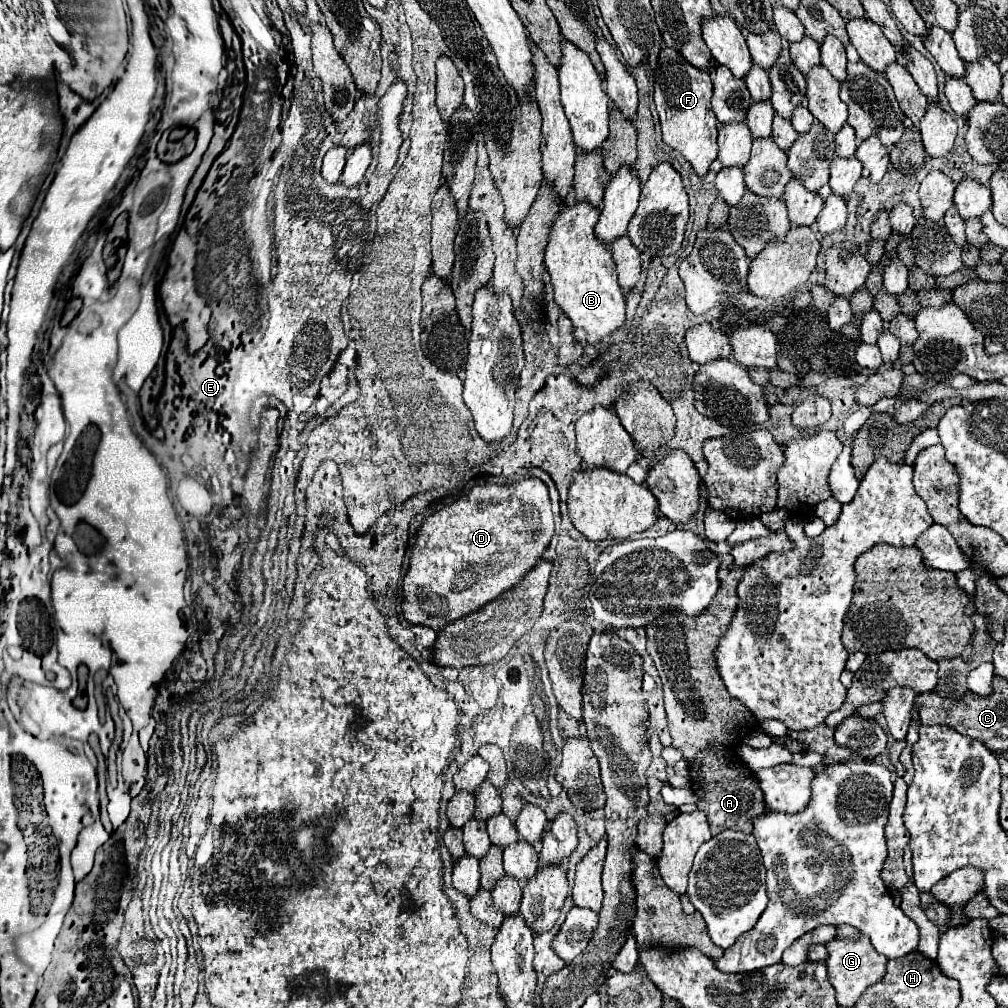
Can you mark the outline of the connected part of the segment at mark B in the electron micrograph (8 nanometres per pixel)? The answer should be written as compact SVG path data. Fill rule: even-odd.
M590 203L564 205L554 219L544 263L552 277L554 299L574 325L574 337L582 345L598 347L604 337L618 329L626 329L626 299L616 275L612 253L594 237L600 211Z

